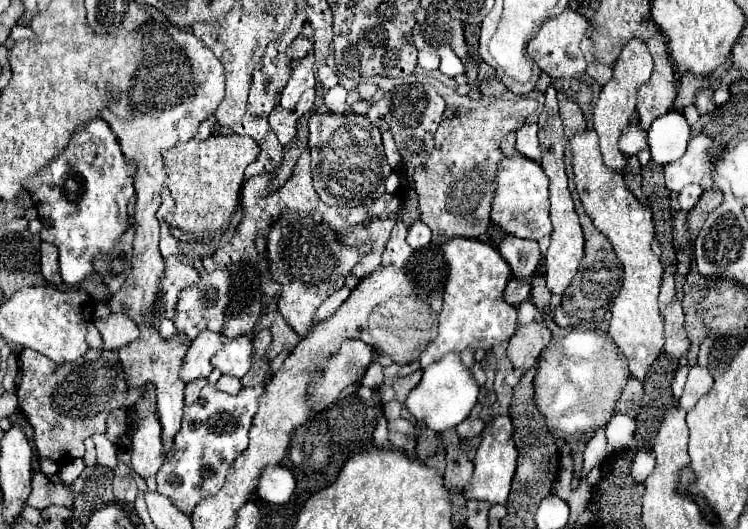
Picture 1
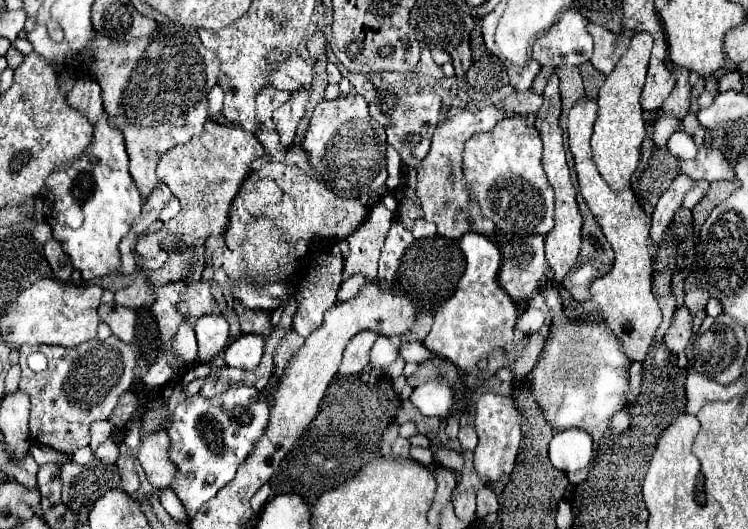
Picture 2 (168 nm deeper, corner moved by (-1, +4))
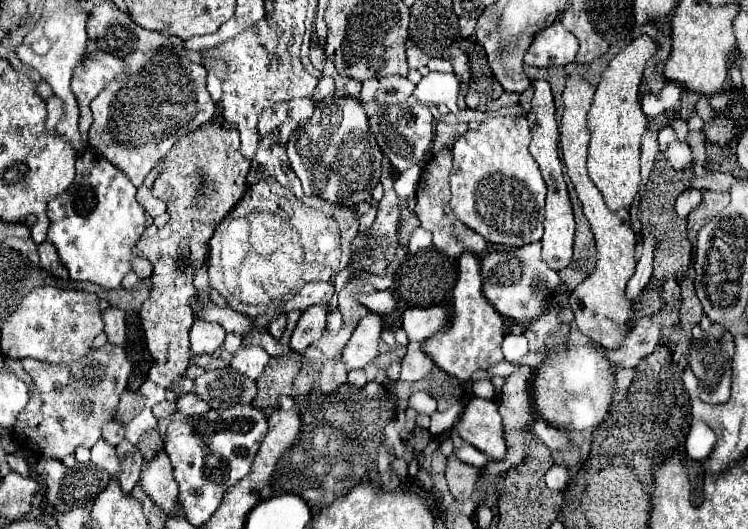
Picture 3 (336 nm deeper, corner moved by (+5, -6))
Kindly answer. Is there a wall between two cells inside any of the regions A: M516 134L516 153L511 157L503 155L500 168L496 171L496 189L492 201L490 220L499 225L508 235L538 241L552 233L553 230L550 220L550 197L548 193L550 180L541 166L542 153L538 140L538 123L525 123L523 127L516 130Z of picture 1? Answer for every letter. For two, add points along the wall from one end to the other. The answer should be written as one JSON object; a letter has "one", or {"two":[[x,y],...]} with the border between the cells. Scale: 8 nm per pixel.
{"A":{"two":[[516,153],[524,154],[540,163]]}}

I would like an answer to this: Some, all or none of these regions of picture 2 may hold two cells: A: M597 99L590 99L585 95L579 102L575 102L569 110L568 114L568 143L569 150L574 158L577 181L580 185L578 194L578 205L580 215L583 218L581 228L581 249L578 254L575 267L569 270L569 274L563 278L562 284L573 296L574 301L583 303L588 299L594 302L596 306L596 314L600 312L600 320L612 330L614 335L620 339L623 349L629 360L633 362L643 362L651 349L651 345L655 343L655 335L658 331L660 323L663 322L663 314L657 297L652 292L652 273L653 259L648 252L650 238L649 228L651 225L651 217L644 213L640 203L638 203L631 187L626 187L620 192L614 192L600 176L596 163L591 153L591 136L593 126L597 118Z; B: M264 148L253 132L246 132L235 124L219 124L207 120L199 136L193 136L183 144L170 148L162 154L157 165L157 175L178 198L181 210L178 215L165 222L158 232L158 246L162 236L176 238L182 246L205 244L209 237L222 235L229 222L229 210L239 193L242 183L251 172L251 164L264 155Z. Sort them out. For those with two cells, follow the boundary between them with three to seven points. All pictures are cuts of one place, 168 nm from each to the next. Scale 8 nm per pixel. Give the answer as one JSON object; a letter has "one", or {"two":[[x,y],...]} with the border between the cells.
{"A":{"two":[[581,195],[613,251],[611,268],[606,273],[600,275],[589,286],[589,298]]},"B":"one"}

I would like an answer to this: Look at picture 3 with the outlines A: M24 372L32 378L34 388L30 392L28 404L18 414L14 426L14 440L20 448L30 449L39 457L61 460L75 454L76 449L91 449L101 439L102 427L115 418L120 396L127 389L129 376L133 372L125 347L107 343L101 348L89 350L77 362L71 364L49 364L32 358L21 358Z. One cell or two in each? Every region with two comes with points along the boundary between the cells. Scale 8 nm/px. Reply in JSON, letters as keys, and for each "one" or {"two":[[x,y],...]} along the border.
{"A":"one"}

